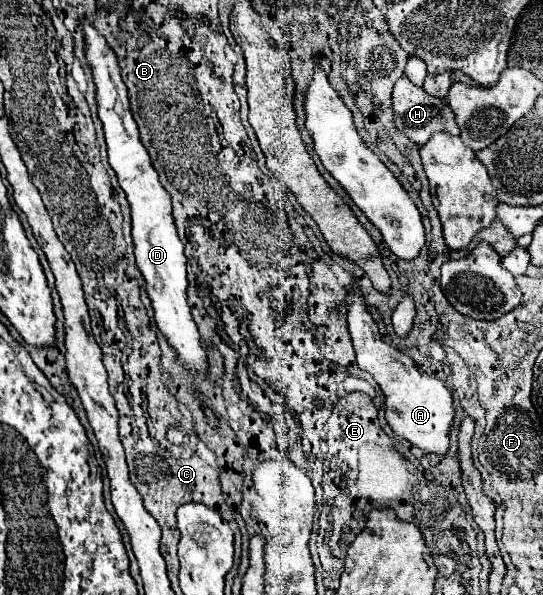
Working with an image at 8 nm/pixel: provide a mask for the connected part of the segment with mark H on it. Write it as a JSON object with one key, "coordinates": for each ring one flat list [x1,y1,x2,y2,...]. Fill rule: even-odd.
{"coordinates":[[403,76,403,78,399,78,395,82,395,88,393,88,393,110,395,110,395,126,407,138,411,138,419,146,427,144,429,138,431,138,431,134,435,134,439,130,441,132,449,132,453,136,459,134,459,126,455,122,455,114,447,106,447,102,443,98,427,94,423,88,415,86,407,76]]}

